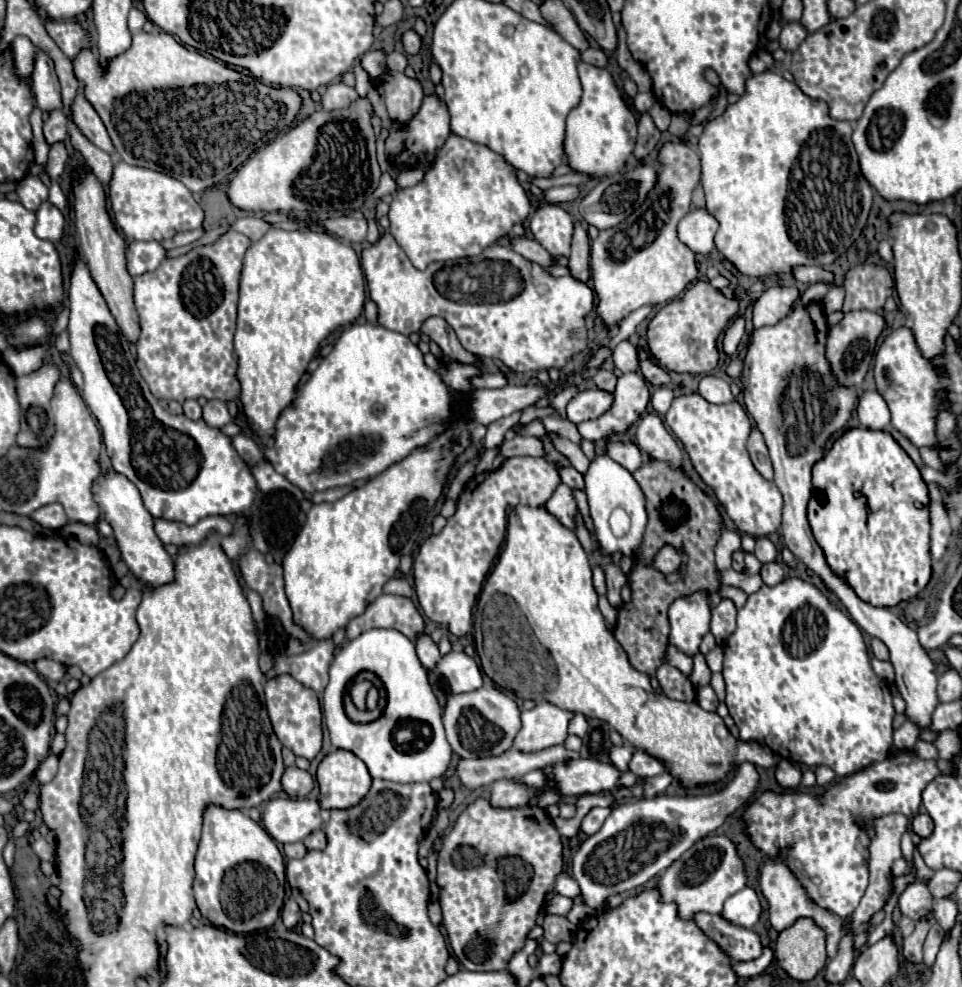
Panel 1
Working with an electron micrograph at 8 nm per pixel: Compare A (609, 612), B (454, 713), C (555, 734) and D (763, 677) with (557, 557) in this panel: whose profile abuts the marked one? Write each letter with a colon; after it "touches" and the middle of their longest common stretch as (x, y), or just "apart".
A: touches (603, 615)
B: touches (506, 692)
C: touches (556, 705)
D: touches (762, 744)

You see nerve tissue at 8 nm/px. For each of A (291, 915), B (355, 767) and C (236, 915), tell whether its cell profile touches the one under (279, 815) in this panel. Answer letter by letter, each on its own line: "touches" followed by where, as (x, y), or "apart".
A: apart
B: touches (319, 804)
C: touches (269, 833)

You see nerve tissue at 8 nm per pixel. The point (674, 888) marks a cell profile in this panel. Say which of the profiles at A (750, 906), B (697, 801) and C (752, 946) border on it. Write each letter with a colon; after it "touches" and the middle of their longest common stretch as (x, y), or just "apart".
A: touches (731, 896)
B: touches (682, 854)
C: touches (705, 911)

